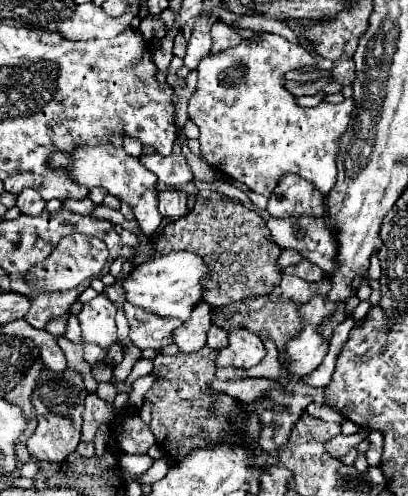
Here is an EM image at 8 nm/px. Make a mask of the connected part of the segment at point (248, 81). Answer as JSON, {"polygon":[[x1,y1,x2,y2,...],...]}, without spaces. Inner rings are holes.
{"polygon":[[273,33,251,37,247,43,241,43,231,51,223,51,219,55,211,53,207,59,203,59,197,67,197,89,189,99,189,117,201,131,199,143,203,161,265,197,271,195,279,179,287,173,307,179,317,191,327,195,337,179,335,161,339,153,339,139,347,131,351,113,355,109,355,99,349,97,343,103,319,103,317,107,297,105,297,97,285,87,285,73,295,69,315,71,313,67,315,57,305,47,289,43,281,35]]}

